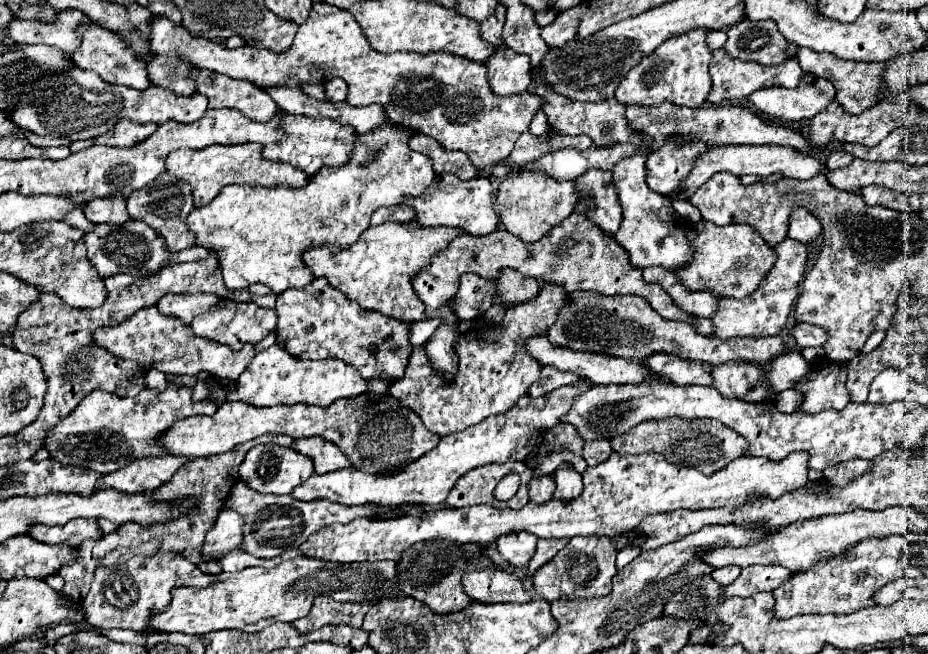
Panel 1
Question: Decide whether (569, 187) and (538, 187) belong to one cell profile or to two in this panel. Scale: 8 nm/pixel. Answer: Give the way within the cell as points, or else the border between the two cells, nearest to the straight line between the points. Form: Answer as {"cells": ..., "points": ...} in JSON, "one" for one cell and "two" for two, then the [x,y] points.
{"cells":"one","points":[[537,194]]}

